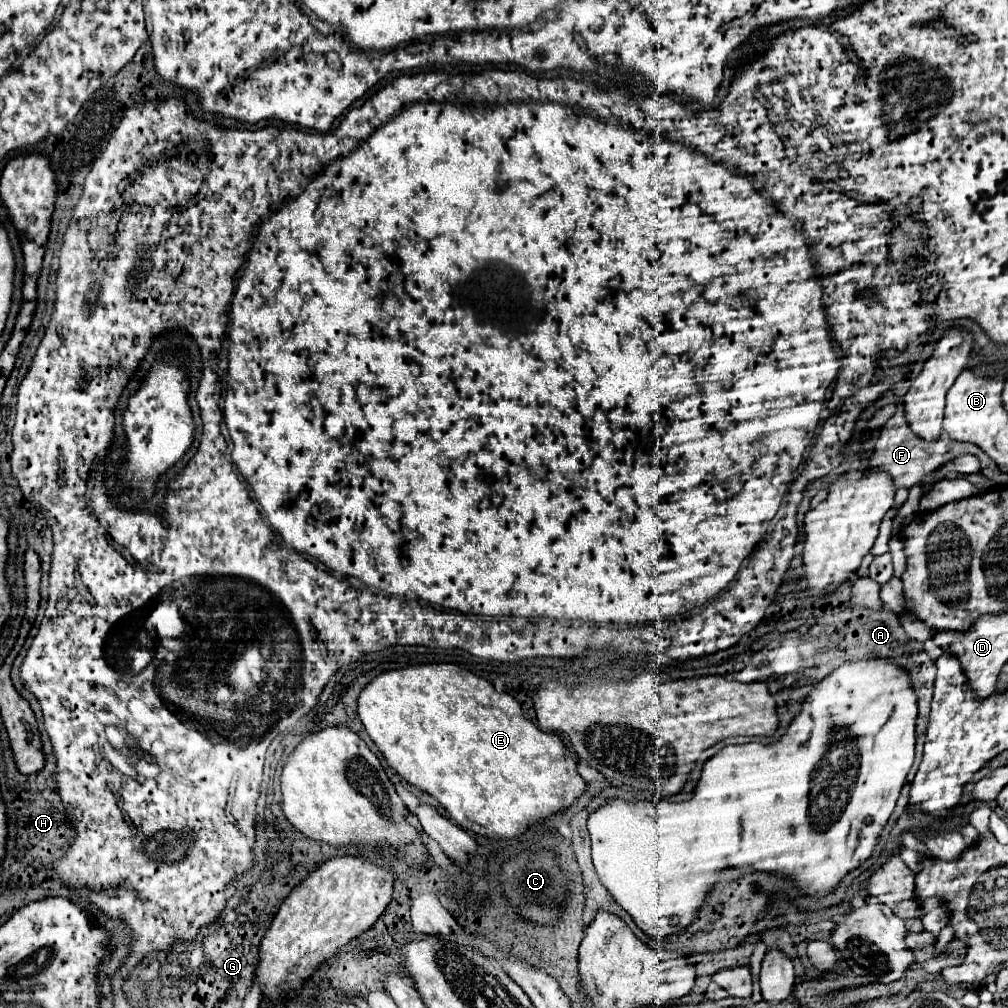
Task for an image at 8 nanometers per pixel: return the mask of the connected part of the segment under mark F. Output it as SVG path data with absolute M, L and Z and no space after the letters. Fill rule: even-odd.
M897 406L897 412L893 414L893 418L889 418L889 422L881 428L881 434L877 438L877 446L875 452L867 464L869 470L881 470L885 474L889 474L893 478L895 488L907 488L911 490L915 484L921 484L925 480L927 474L931 474L939 464L959 456L959 454L973 454L980 460L980 471L985 472L993 469L995 463L985 454L979 447L973 444L963 444L963 442L953 442L949 440L945 434L935 440L935 442L925 442L921 438L917 438L911 428L905 422L905 414L903 414L903 406Z

